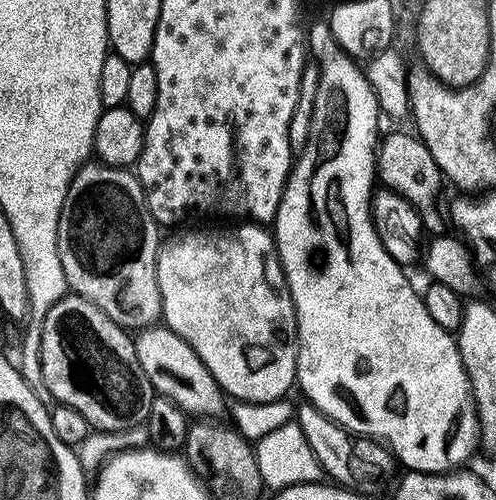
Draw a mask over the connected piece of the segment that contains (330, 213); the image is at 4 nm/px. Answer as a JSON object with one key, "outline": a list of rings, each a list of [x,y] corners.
{"outline":[[[315,31],[314,58],[319,58],[317,70],[320,80],[317,81],[316,99],[313,101],[311,128],[309,129],[307,144],[298,152],[287,176],[287,184],[275,214],[273,234],[275,248],[279,251],[279,264],[287,278],[287,284],[293,297],[293,305],[297,313],[297,346],[299,349],[299,369],[297,372],[298,390],[303,390],[306,398],[321,413],[325,413],[337,425],[345,430],[364,437],[374,437],[382,441],[389,448],[392,455],[406,470],[409,471],[438,471],[446,473],[452,469],[462,468],[471,459],[475,446],[480,446],[478,426],[458,427],[459,418],[473,407],[471,386],[465,373],[465,365],[461,365],[461,353],[456,336],[452,332],[441,329],[433,317],[429,317],[429,309],[425,309],[422,294],[407,280],[408,272],[399,266],[398,261],[389,257],[375,232],[371,221],[371,200],[377,187],[377,172],[375,169],[375,153],[377,150],[377,136],[380,134],[378,123],[381,120],[378,98],[374,95],[364,70],[348,55],[341,53],[337,41],[327,43],[327,35],[323,31]]]}

